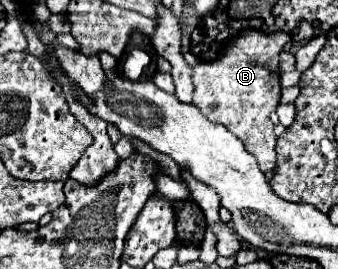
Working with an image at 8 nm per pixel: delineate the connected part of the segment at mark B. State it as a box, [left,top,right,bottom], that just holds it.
[193,29,291,171]

